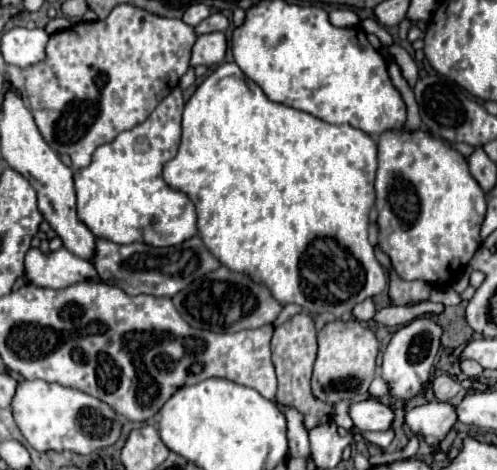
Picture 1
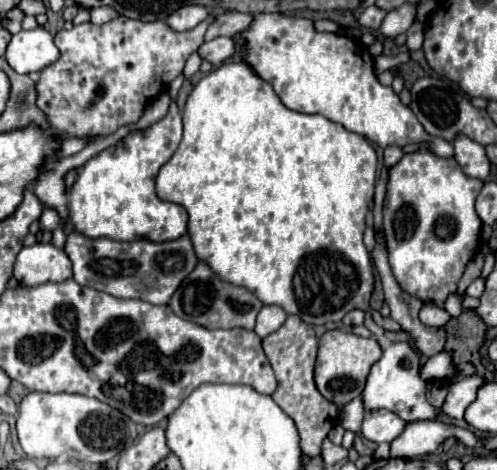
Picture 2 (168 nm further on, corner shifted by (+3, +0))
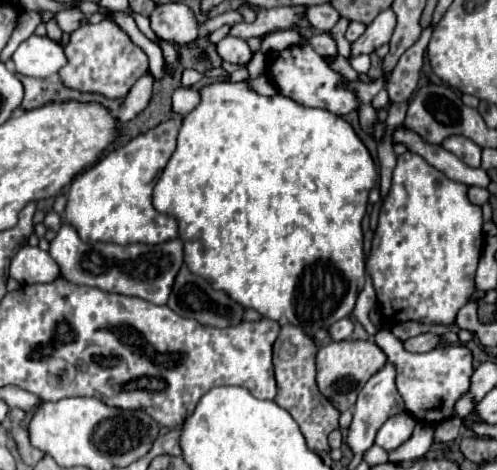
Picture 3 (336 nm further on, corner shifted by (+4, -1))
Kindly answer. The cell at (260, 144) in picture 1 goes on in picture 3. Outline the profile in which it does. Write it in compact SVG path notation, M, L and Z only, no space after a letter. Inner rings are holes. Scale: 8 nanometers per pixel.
M220 81L202 87L202 101L196 109L192 109L180 127L178 133L178 145L176 151L172 153L166 169L162 171L160 179L154 185L154 209L172 215L178 221L178 235L184 243L184 263L192 273L198 273L200 277L206 277L214 289L222 289L224 293L230 293L238 305L244 309L254 309L262 317L280 321L282 317L296 325L302 327L304 331L310 329L322 329L330 327L338 319L344 319L352 313L354 303L358 293L364 287L364 249L362 249L362 217L366 213L368 205L368 193L377 183L377 166L371 157L356 131L348 121L342 117L326 111L326 109L312 109L298 105L296 101L284 97L284 95L274 95L274 97L264 97L254 93L246 83L230 83L230 81Z

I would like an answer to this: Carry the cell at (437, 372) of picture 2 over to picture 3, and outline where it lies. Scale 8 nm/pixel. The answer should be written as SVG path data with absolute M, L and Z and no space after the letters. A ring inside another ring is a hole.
M378 329L376 345L388 355L388 361L396 367L396 389L404 399L404 409L424 423L440 423L456 417L454 405L470 391L470 377L474 373L472 353L466 345L438 345L426 353L410 353L402 347L388 329Z

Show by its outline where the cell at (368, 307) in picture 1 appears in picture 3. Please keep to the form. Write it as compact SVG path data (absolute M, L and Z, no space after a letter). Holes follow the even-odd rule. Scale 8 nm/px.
M346 317L346 319L336 321L334 325L330 325L330 327L328 327L328 335L330 335L332 341L344 341L344 339L348 339L348 337L352 335L352 329L354 329L354 325L352 325L352 321Z

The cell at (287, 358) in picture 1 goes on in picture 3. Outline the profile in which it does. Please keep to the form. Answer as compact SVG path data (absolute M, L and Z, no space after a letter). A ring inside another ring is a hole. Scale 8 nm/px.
M282 323L280 335L274 343L274 371L276 371L276 383L278 383L278 393L274 401L284 407L294 421L300 425L302 435L306 437L306 443L312 451L330 451L328 447L328 433L338 429L338 417L340 411L322 397L316 385L316 345L314 341L296 325Z

